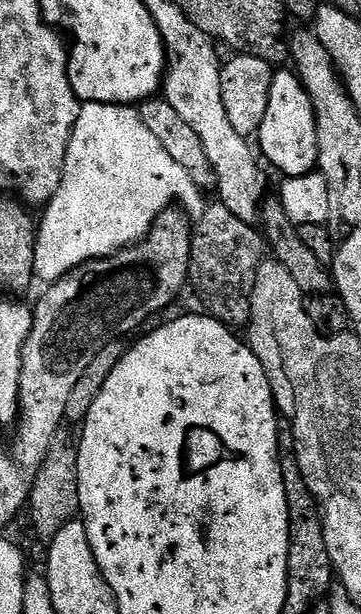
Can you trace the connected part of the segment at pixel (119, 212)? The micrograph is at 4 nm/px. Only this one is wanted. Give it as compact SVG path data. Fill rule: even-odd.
M102 103L81 104L70 147L66 151L62 183L52 200L47 202L43 210L44 218L38 221L34 251L35 276L39 280L41 277L44 283L51 283L88 261L109 257L128 245L135 245L152 230L158 215L169 207L177 205L189 218L195 219L204 211L204 197L194 179L190 179L190 175L186 175L186 171L182 171L182 167L170 159L170 154L162 148L162 143L158 143L158 138L146 131L146 123L142 123L135 108Z

